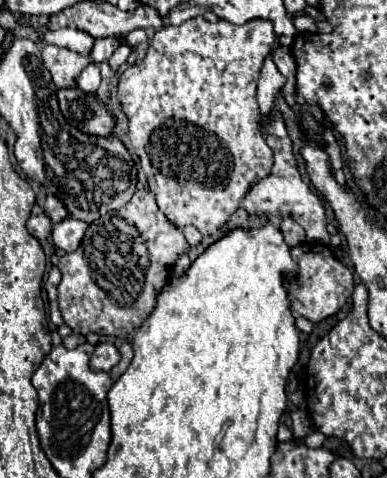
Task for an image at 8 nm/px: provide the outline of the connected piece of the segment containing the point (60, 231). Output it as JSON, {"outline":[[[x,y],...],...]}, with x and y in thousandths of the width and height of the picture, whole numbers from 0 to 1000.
{"outline":[[[173,456],[173,460],[158,460],[152,469],[137,473],[137,506],[147,519],[168,523],[168,527],[194,527],[220,494],[220,481],[225,481],[225,469],[209,464],[209,460],[194,460],[194,456]]]}

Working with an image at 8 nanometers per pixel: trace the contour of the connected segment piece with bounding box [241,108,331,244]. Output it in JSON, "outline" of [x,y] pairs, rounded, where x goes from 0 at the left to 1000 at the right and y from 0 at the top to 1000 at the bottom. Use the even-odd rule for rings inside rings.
{"outline":[[[705,226],[690,243],[674,247],[669,259],[674,259],[680,289],[690,293],[695,310],[711,322],[711,343],[705,343],[695,368],[685,368],[680,377],[669,377],[664,385],[654,385],[643,393],[643,402],[623,418],[623,431],[649,452],[757,452],[783,473],[783,481],[793,485],[798,506],[850,510],[855,494],[850,494],[850,485],[840,477],[845,473],[845,464],[840,464],[840,431],[835,431],[824,406],[788,377],[778,377],[773,347],[767,347],[767,335],[757,326],[757,301],[752,301],[752,289],[742,280],[726,234]]]}

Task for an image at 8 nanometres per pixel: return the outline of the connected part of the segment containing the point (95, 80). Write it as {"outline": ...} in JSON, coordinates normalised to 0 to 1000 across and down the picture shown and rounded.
{"outline":[[[253,136],[243,144],[217,144],[199,163],[199,180],[214,192],[245,192],[261,174],[261,155]]]}

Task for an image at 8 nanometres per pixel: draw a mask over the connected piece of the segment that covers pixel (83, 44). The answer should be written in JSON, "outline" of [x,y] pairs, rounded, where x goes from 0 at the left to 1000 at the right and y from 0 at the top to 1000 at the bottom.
{"outline":[[[152,59],[152,63],[121,63],[111,75],[116,92],[147,92],[163,100],[178,100],[209,117],[225,117],[240,100],[240,79],[225,67],[183,63],[183,59]]]}

